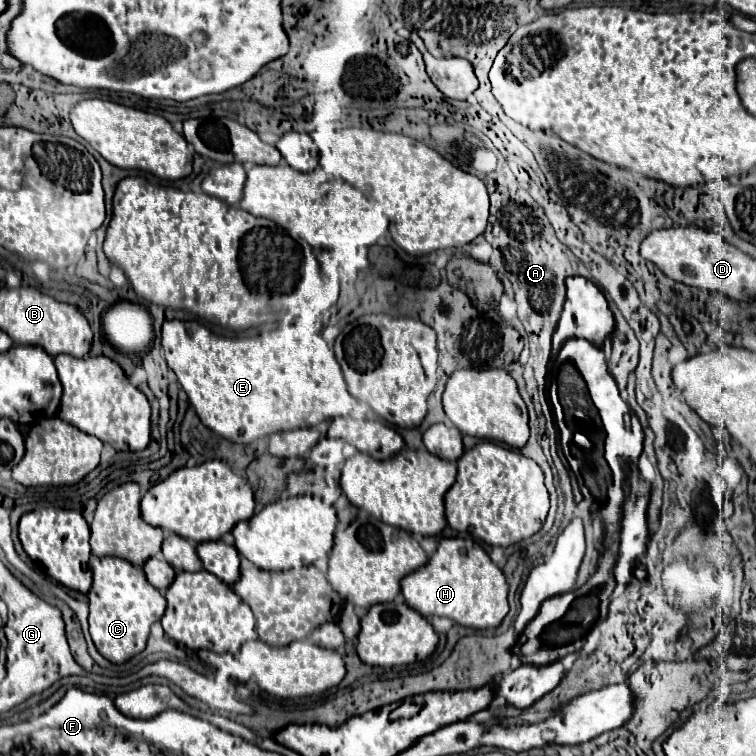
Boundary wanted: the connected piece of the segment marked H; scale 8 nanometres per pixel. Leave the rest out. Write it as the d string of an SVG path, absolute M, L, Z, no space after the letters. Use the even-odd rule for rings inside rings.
M442 538L424 568L402 580L406 604L422 616L446 616L468 628L496 628L508 614L508 584L502 570L486 560L488 554L470 538Z

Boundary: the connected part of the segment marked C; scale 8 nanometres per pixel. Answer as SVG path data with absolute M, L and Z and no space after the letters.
M116 556L92 558L94 584L88 592L90 636L98 652L112 664L122 664L144 650L152 622L158 622L166 610L166 598L148 584L142 568Z

